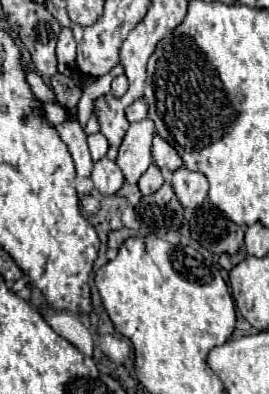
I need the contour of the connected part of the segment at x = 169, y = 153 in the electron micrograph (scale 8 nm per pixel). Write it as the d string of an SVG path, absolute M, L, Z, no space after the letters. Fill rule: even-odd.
M154 134L152 140L152 162L166 172L174 172L178 170L178 166L182 166L182 158L178 156L178 152L158 134Z

